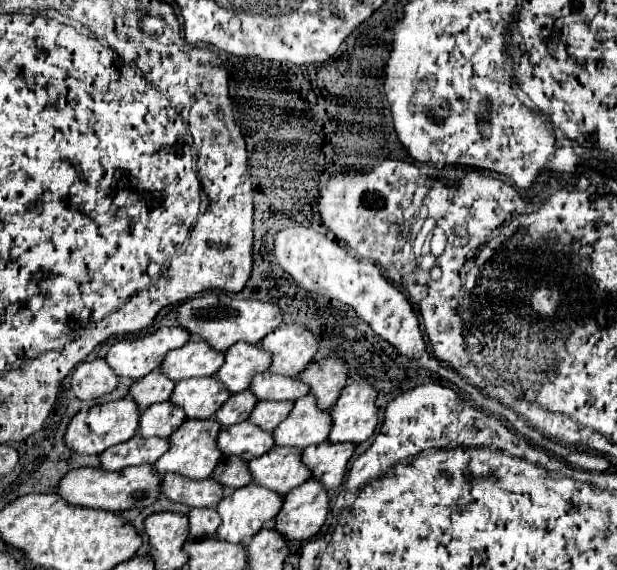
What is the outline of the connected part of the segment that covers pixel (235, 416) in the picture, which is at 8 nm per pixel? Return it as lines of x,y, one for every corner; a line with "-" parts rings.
244,390
240,394
232,394
228,398
228,402
224,402
224,406
214,414
214,418
218,420
220,426
238,424
250,416
256,402
258,400
254,400
254,394
250,390

